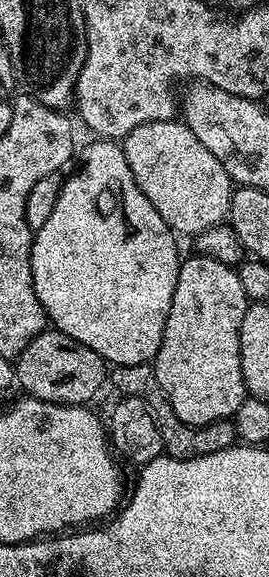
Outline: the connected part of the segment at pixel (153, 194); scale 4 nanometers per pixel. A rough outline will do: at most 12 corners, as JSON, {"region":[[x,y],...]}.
{"region":[[184,121],[123,146],[170,231],[226,222],[235,184]]}

